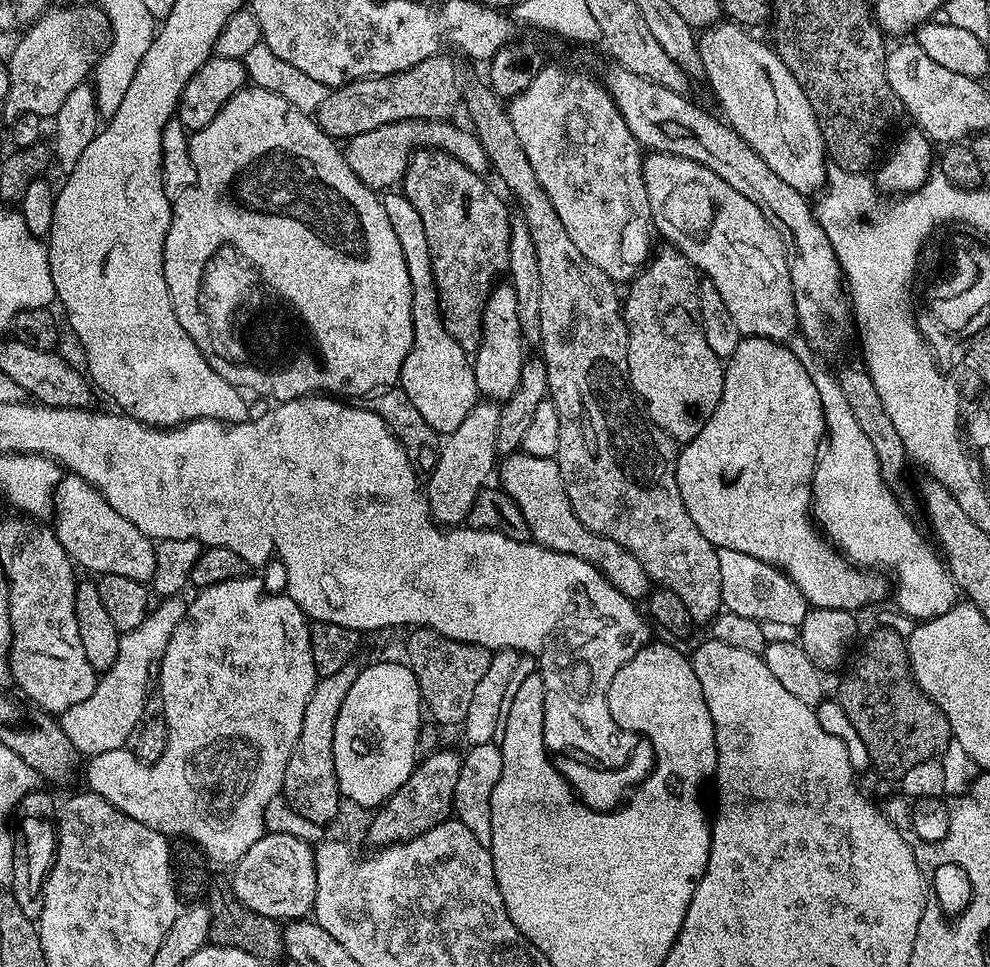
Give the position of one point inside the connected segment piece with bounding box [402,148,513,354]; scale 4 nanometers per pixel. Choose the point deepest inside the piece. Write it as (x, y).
(468, 229)

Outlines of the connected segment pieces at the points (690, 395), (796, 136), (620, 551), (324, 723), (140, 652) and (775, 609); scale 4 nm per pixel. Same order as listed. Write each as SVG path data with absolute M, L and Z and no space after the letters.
M657 247L651 260L632 277L627 285L628 296L626 292L622 300L624 321L628 327L628 380L632 383L633 393L642 398L647 419L673 440L687 442L693 440L698 430L706 426L710 414L714 414L714 406L718 406L718 398L722 398L726 364L714 354L714 350L710 350L706 334L702 334L698 306L701 277L696 267L676 248L663 247Z
M719 22L699 33L703 75L720 103L723 119L794 190L819 193L827 185L829 161L810 100L794 74L780 60L775 47L755 40L747 27Z
M517 450L511 456L503 457L498 476L499 472L499 483L507 496L514 498L518 510L522 510L528 535L535 543L590 562L614 587L622 590L626 598L640 602L653 591L653 581L649 580L646 570L642 570L642 562L638 562L638 558L634 558L630 550L618 546L618 542L614 542L609 536L594 534L586 526L582 526L582 522L578 522L555 459L538 458Z
M350 663L342 666L342 670L336 674L317 679L310 700L306 702L306 712L302 714L302 730L298 734L298 742L290 754L290 762L286 762L282 789L284 799L302 818L310 818L310 822L321 826L332 824L342 801L334 770L334 722L338 722L338 710L342 710L346 690L354 686L357 671L357 665Z
M136 634L131 637L131 640L133 639L132 656L120 655L116 659L116 664L110 666L108 671L99 677L97 686L90 694L90 698L73 704L71 708L66 708L59 713L58 719L66 738L70 738L70 742L74 742L77 753L83 754L85 757L97 756L106 750L118 750L125 747L133 739L134 733L145 719L144 703L148 700L148 679L151 676L153 679L154 662L159 661L160 657L164 655L168 645L168 636L164 634L162 636L140 635L144 634Z
M738 550L718 551L718 570L722 574L723 607L734 614L742 614L742 618L765 620L766 622L790 622L799 626L810 609L805 596L794 586L794 582L779 568L766 562L758 562L758 558L750 558L746 554L738 554Z

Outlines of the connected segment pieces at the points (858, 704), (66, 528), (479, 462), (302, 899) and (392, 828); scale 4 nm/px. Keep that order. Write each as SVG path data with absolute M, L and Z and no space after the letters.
M876 628L862 640L843 669L838 701L866 746L869 765L884 776L899 778L906 770L918 766L918 762L943 753L952 740L950 722L916 685L903 635L899 636L892 628Z
M61 475L56 493L52 496L56 524L54 531L58 542L66 550L69 560L81 569L89 568L92 574L122 574L122 578L151 581L154 574L156 546L134 522L122 518L110 502L90 482L80 476Z
M477 402L470 414L462 418L462 426L447 433L441 443L438 462L426 476L428 509L437 524L460 526L467 521L470 506L474 506L474 498L478 498L478 494L489 483L488 475L491 472L493 475L498 464L496 439L499 417L500 409L495 403Z
M265 831L264 836L246 850L243 858L236 861L231 872L230 891L236 895L236 903L256 916L291 922L312 912L316 893L316 853L307 840L285 832Z
M446 746L432 752L424 760L417 763L415 770L398 786L392 797L375 809L376 816L367 821L366 840L372 846L399 844L415 836L426 834L434 825L447 820L453 815L452 799L454 786L458 786L458 770L460 769L461 753L451 752Z

